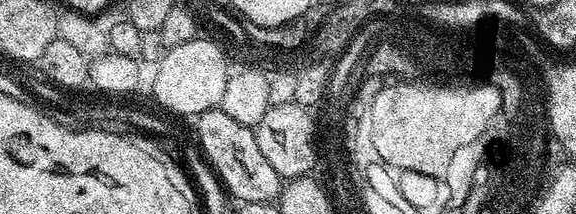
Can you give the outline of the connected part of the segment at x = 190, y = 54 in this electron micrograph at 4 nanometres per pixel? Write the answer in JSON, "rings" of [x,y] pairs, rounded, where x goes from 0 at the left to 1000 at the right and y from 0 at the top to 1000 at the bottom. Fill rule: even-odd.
{"rings":[[[340,173],[335,192],[321,192],[321,210],[295,224],[267,318],[269,463],[304,537],[344,547],[358,519],[375,514],[384,453],[391,453],[391,379],[398,346],[394,276],[370,187],[352,178]]]}

